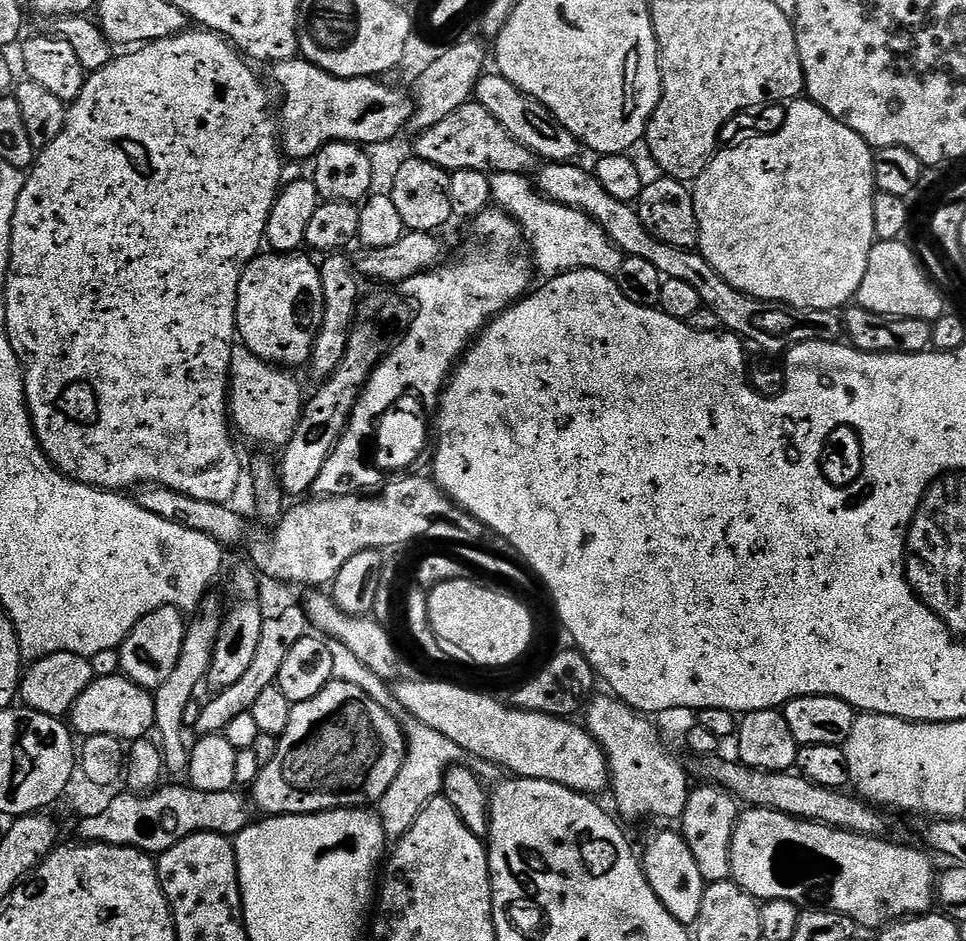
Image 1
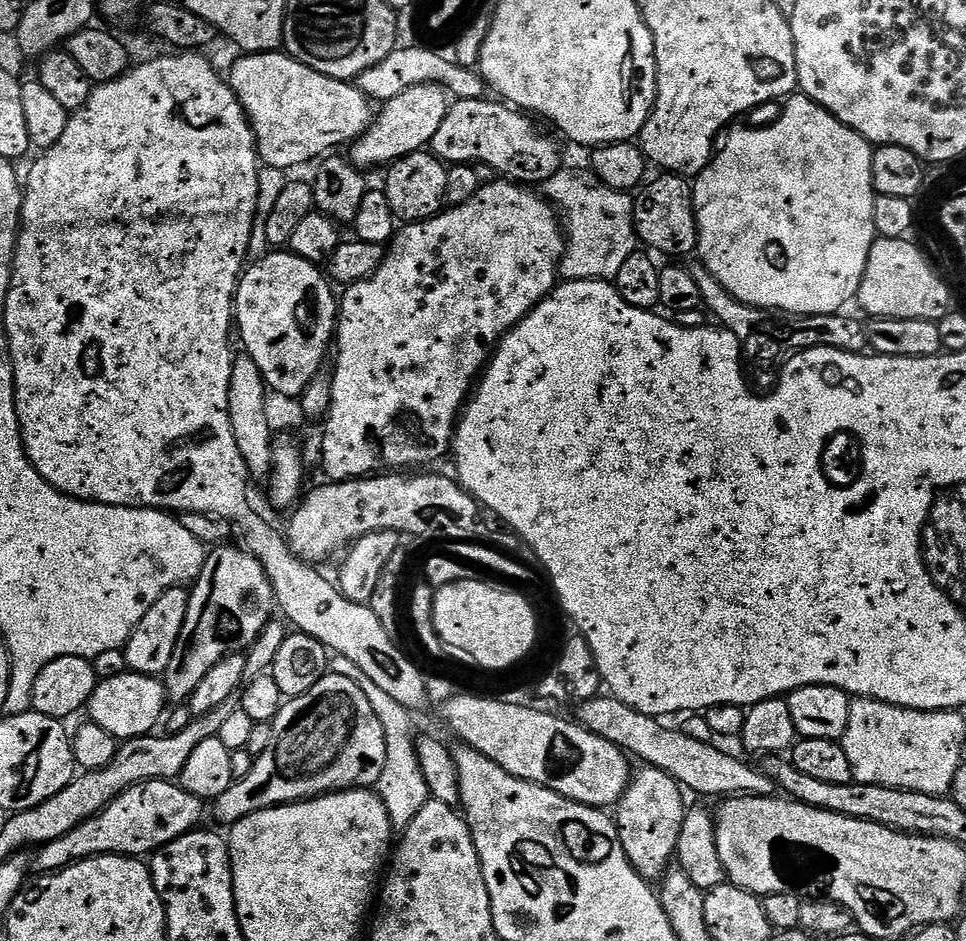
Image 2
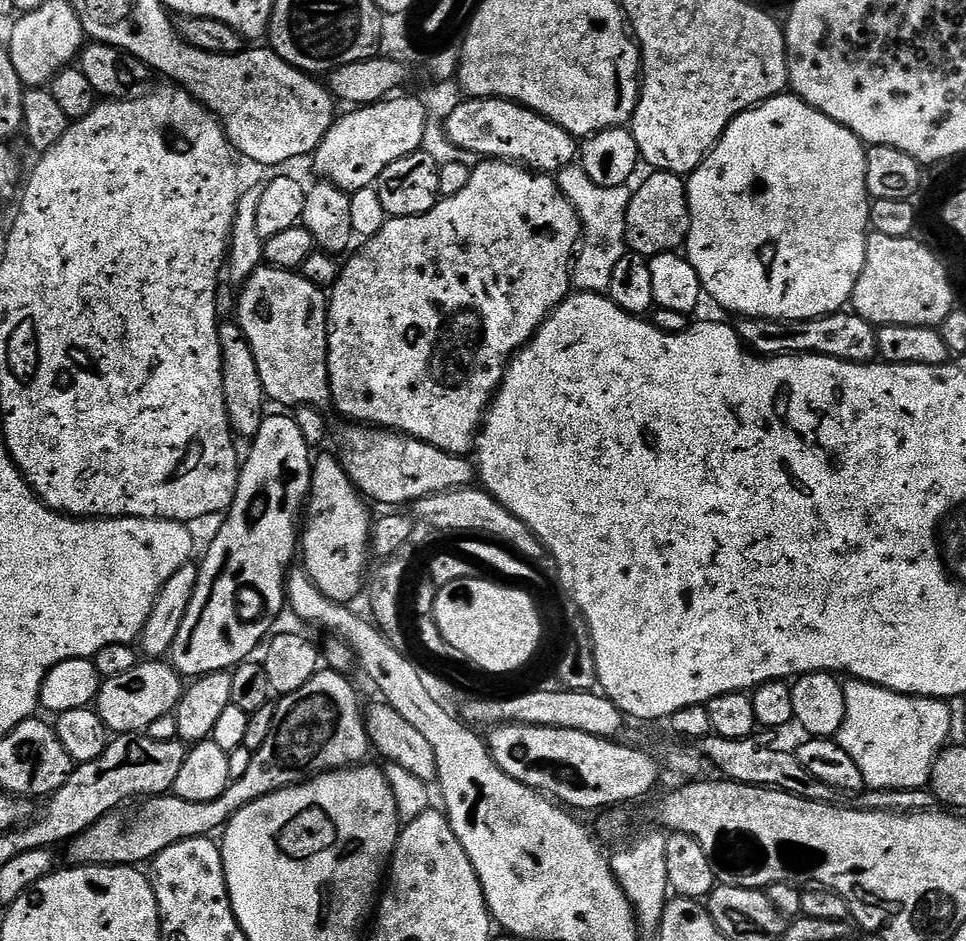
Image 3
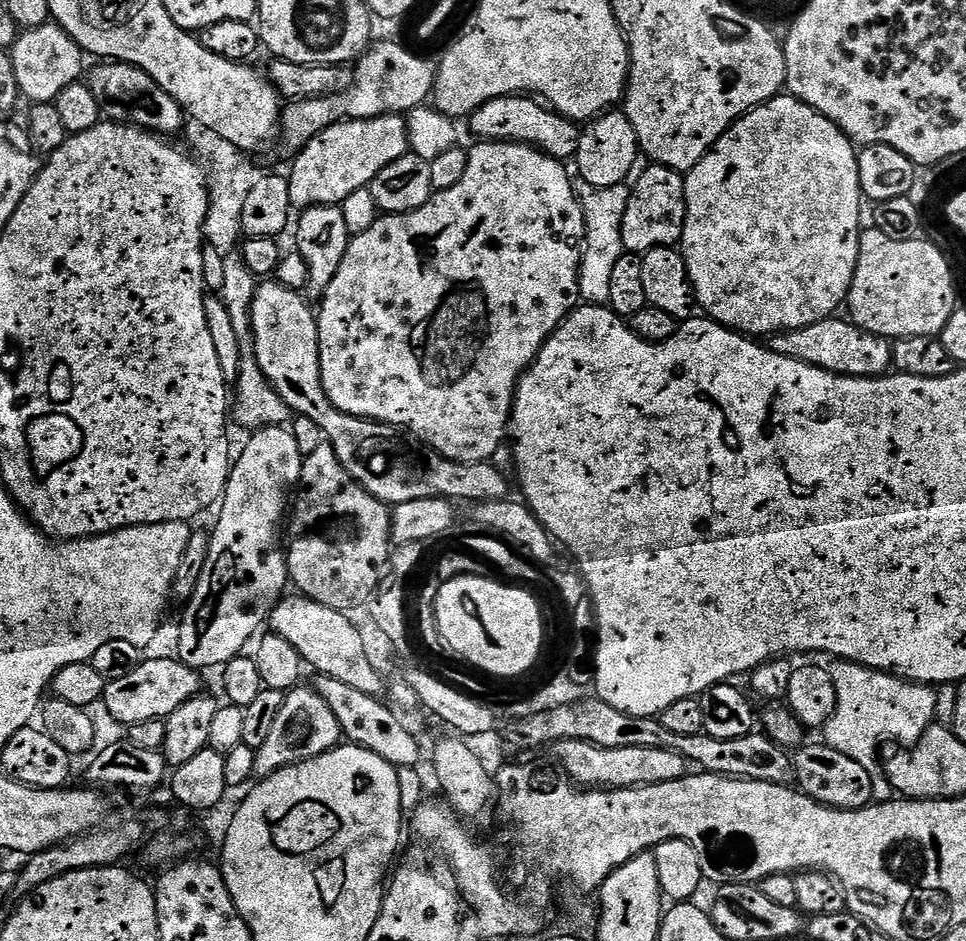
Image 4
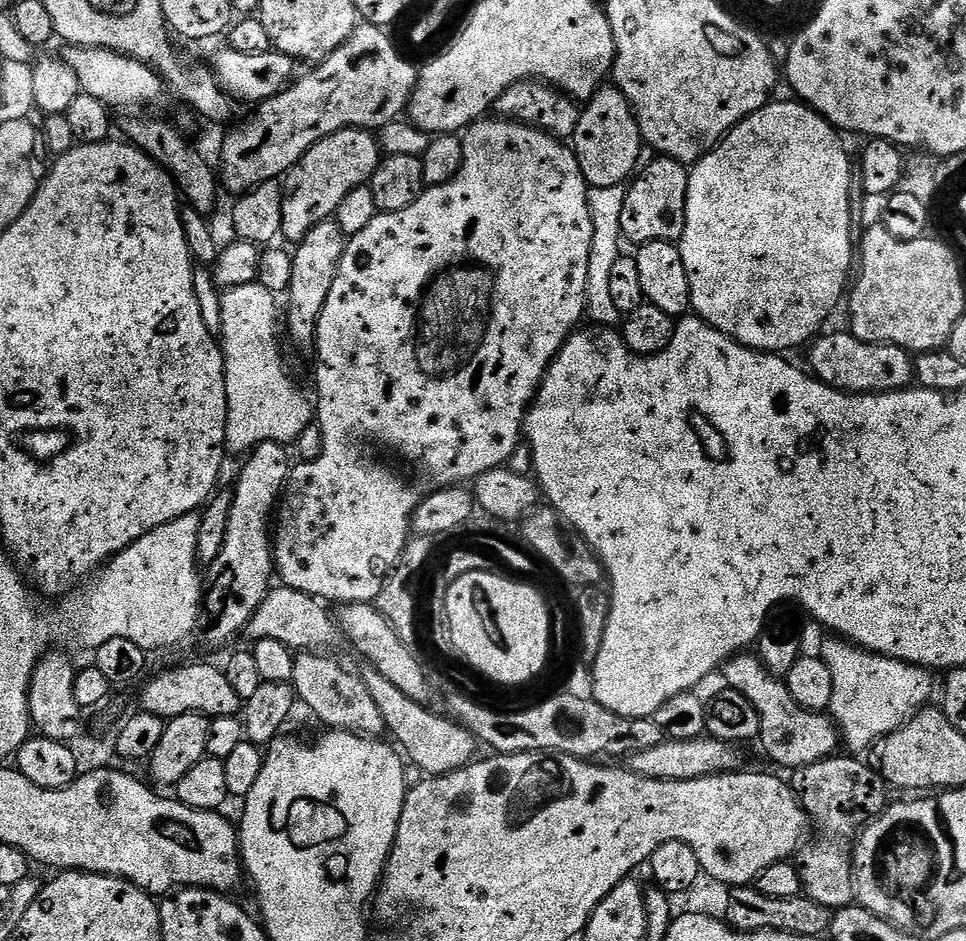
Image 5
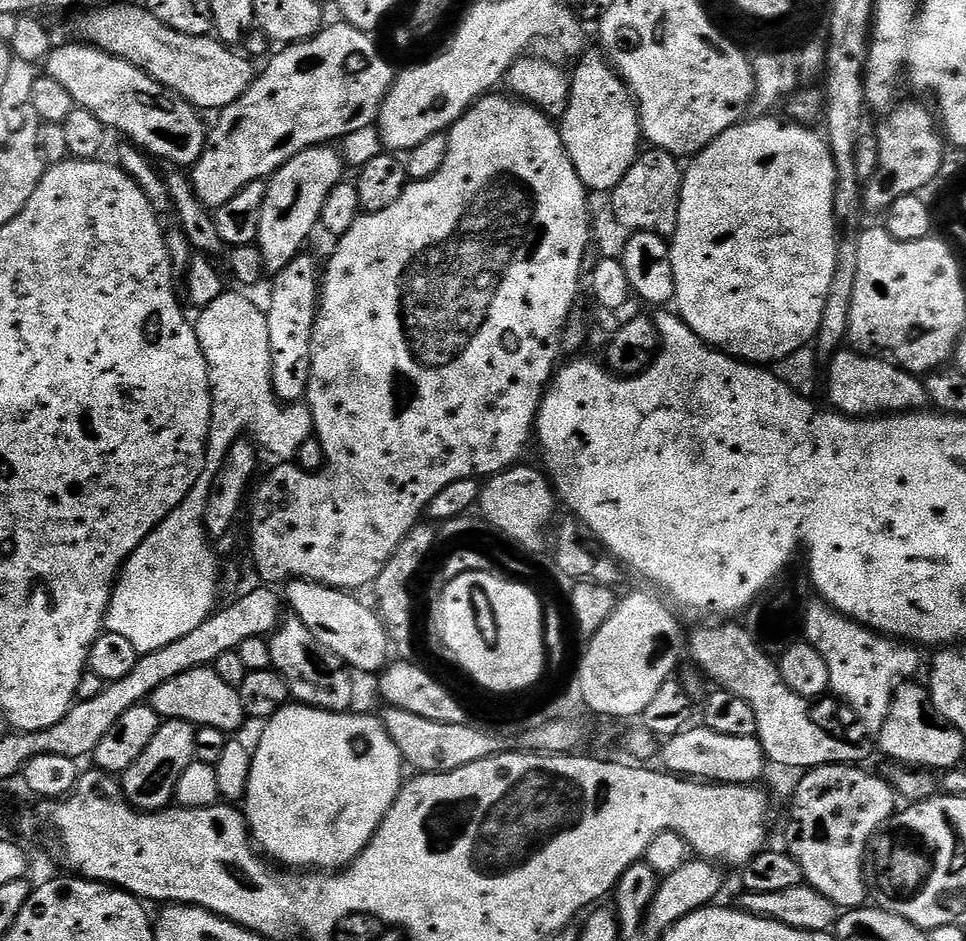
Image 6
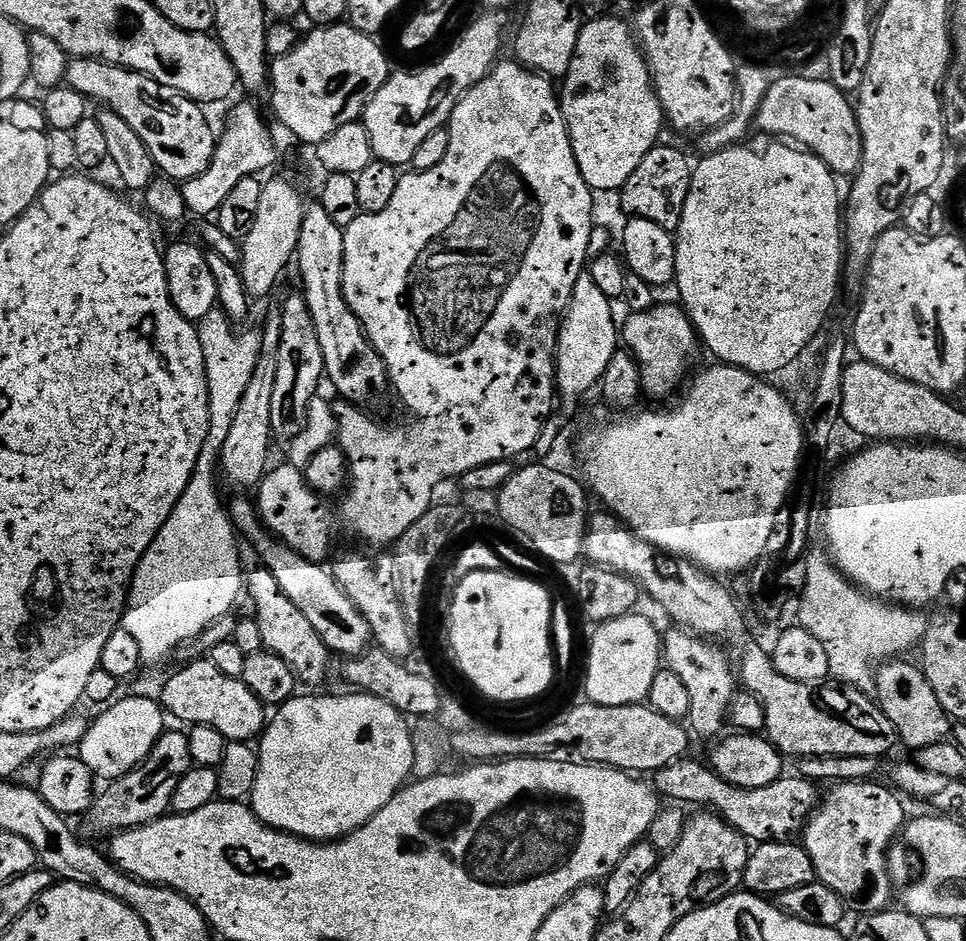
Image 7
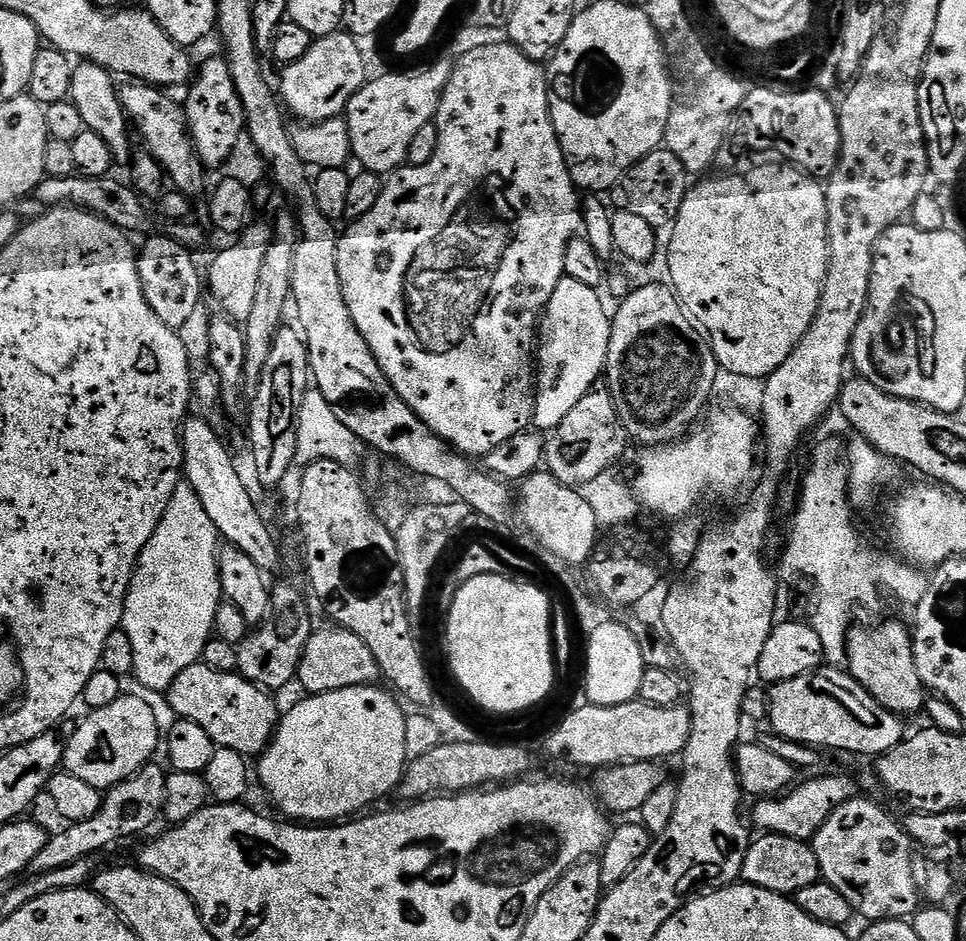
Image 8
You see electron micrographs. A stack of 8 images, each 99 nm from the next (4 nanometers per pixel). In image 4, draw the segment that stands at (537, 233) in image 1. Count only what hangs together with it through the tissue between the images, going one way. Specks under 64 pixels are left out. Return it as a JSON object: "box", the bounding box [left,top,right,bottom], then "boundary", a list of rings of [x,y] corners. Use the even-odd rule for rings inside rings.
{"box":[576,180,631,305],"boundary":[[[580,180],[576,184],[576,199],[584,211],[584,240],[588,252],[580,258],[580,299],[584,304],[607,305],[610,298],[610,274],[618,258],[625,256],[622,242],[622,218],[630,202],[631,187],[627,183],[618,186],[590,186],[590,182]]]}

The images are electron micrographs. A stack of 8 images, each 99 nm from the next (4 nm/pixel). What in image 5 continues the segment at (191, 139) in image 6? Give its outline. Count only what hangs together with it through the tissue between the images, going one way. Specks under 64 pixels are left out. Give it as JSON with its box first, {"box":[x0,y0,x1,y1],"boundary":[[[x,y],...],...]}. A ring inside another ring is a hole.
{"box":[60,45,166,107],"boundary":[[[65,45],[62,50],[60,58],[76,74],[81,91],[98,98],[109,107],[152,104],[166,90],[161,77],[151,67],[132,56],[108,48],[82,48],[80,45]]]}

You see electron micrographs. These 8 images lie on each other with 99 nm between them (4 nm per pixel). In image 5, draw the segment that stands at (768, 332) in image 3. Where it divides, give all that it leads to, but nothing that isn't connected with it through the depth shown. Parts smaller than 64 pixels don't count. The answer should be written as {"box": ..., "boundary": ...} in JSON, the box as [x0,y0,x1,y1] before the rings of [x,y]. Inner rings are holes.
{"box":[808,331,914,392],"boundary":[[[851,331],[832,332],[829,336],[820,334],[811,341],[808,352],[808,364],[811,375],[817,380],[837,388],[839,392],[897,392],[899,388],[909,387],[914,380],[914,364],[906,349],[899,348],[893,344],[871,344],[865,340],[859,340],[852,335]]]}

